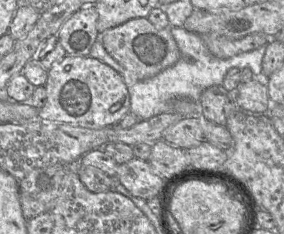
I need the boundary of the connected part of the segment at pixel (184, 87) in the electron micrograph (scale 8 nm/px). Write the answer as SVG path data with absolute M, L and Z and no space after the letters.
M171 27L169 29L179 47L181 59L174 66L165 69L150 79L140 80L121 66L105 50L100 38L94 43L89 54L90 57L107 64L122 76L130 95L130 112L140 120L147 120L163 113L169 113L172 109L172 101L175 99L186 98L198 102L207 88L222 86L227 72L232 68L241 70L249 68L255 77L262 77L262 60L266 46L261 46L250 52L240 53L231 58L220 59L209 51L200 35L187 31L183 27Z

